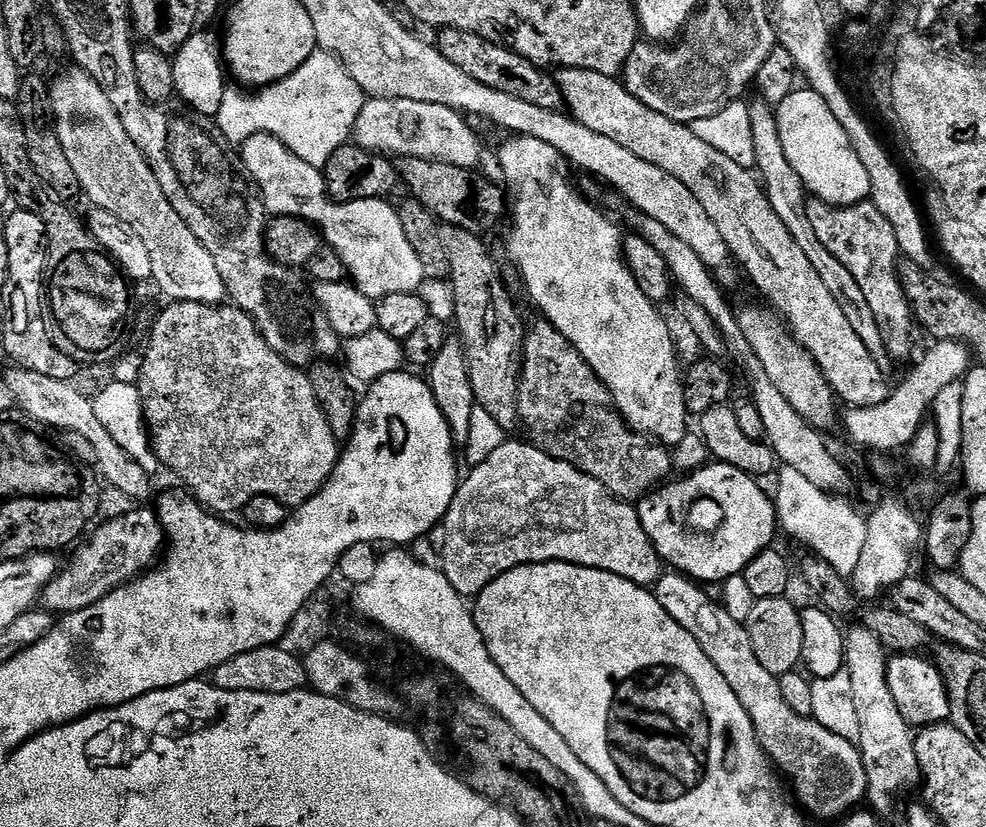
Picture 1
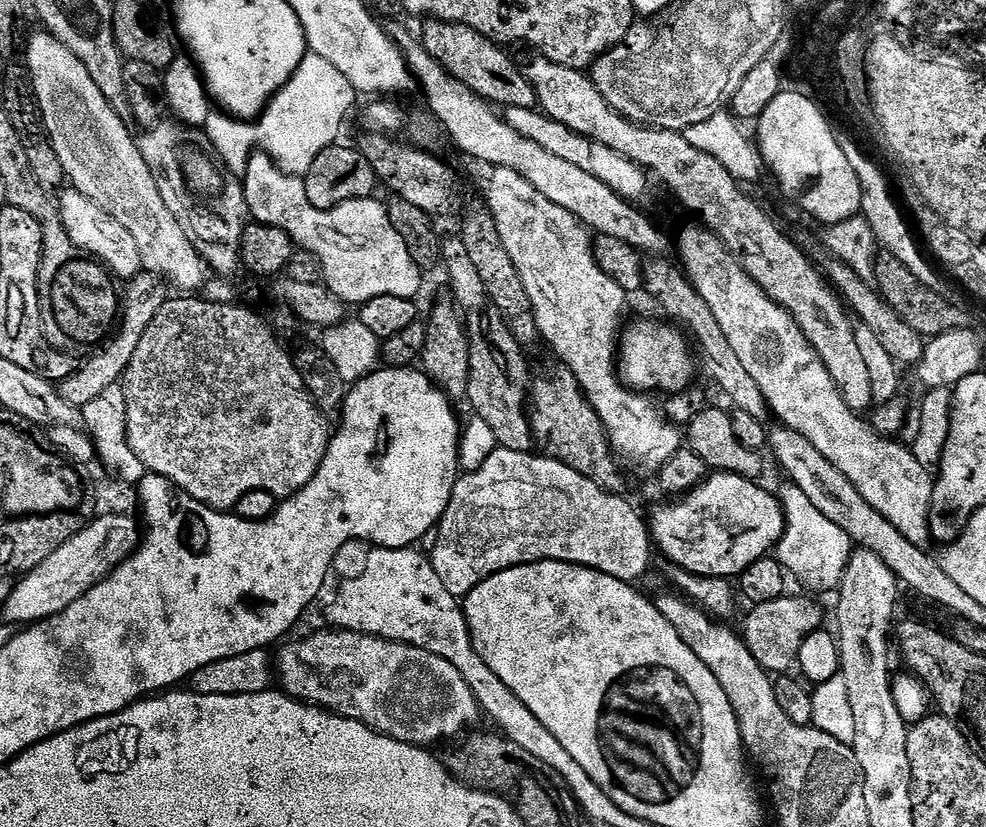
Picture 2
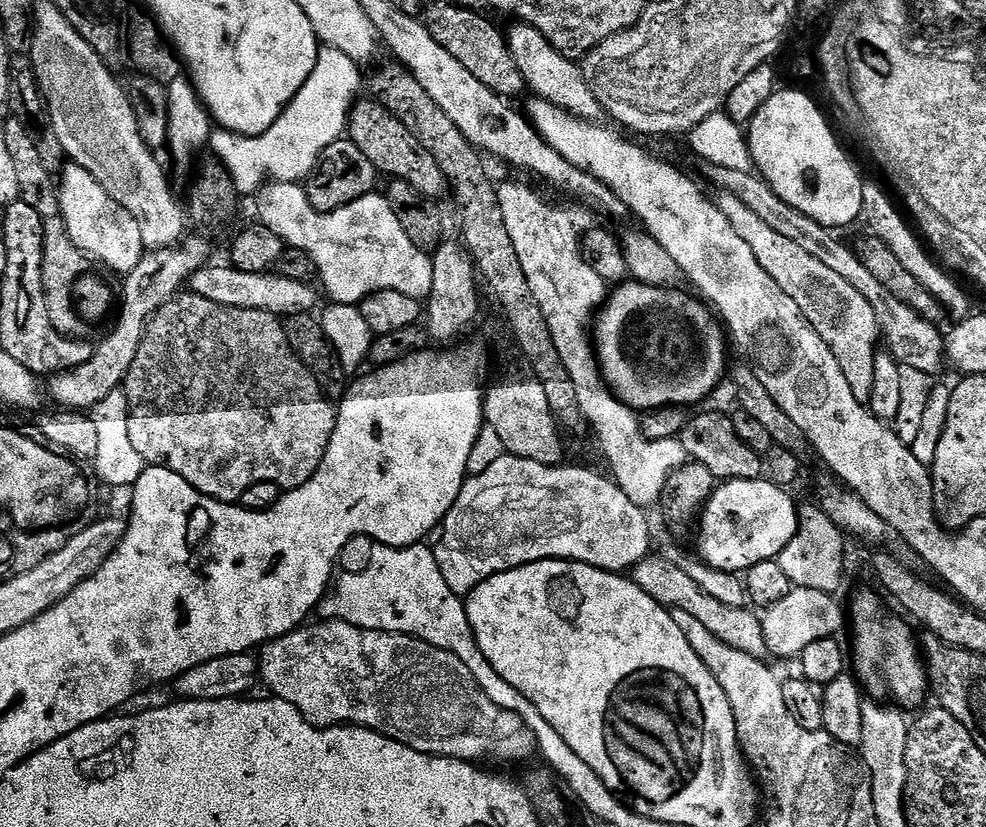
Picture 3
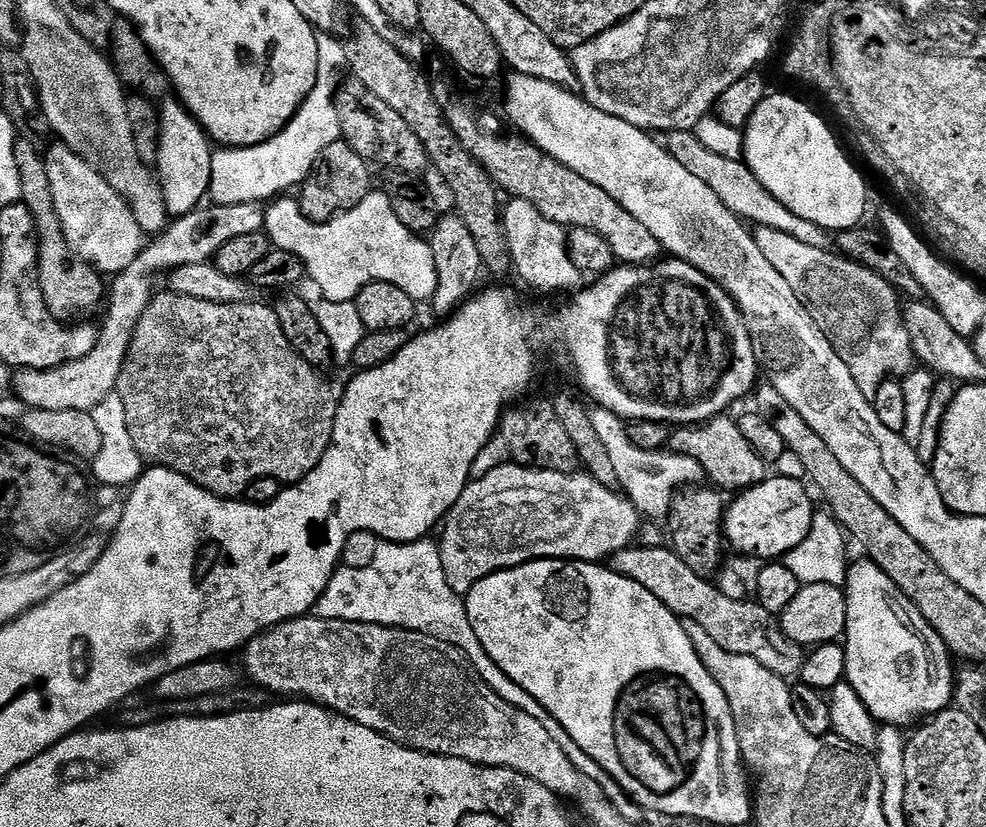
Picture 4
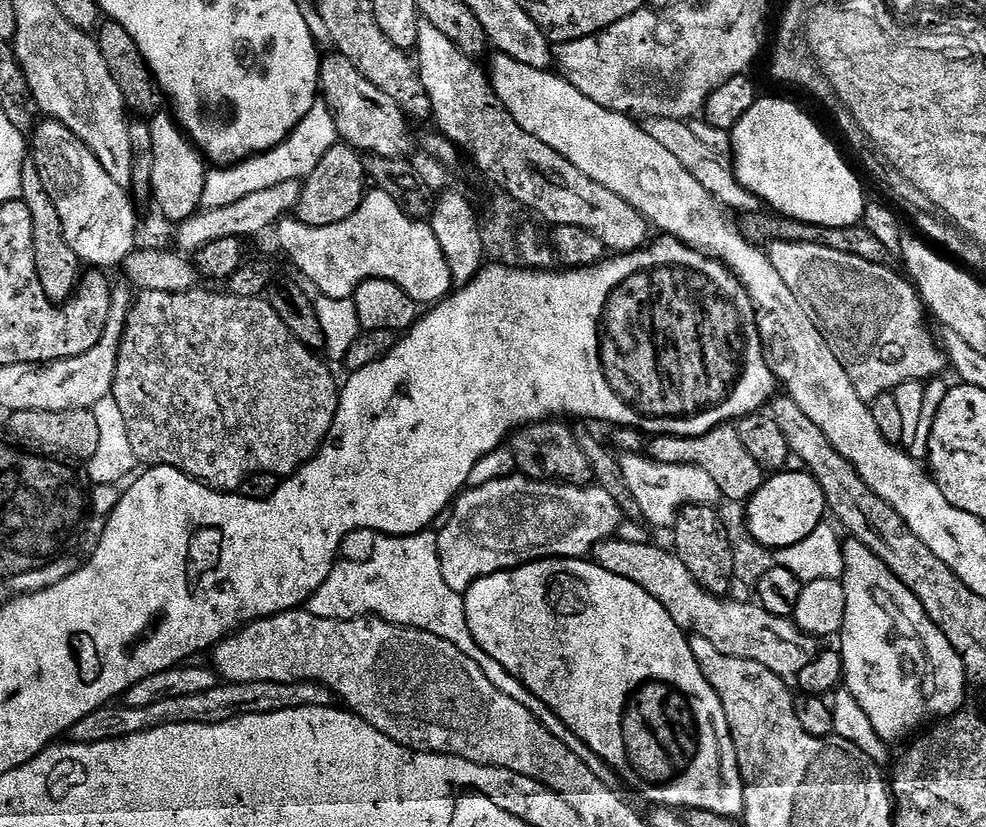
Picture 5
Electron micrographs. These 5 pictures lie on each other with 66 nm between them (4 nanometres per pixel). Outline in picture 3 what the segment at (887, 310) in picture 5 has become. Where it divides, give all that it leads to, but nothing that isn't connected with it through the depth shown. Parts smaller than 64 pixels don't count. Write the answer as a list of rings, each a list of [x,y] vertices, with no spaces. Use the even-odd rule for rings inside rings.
[[[724,192],[721,197],[722,200],[719,199],[717,201],[720,212],[726,216],[738,236],[749,244],[755,258],[760,262],[760,266],[773,276],[778,286],[785,290],[786,294],[794,299],[794,302],[798,302],[798,310],[802,310],[802,314],[810,322],[810,326],[814,326],[815,332],[830,346],[831,353],[838,360],[838,364],[842,368],[843,374],[846,375],[846,380],[850,383],[850,388],[855,398],[867,405],[871,398],[877,359],[875,352],[872,354],[872,351],[875,350],[876,344],[878,348],[878,341],[881,339],[880,323],[870,306],[870,302],[866,302],[866,298],[862,298],[862,294],[858,294],[858,290],[854,290],[854,286],[850,286],[850,282],[846,282],[846,278],[841,278],[838,274],[834,274],[834,270],[830,270],[830,266],[825,266],[823,262],[818,262],[818,258],[813,258],[811,254],[807,254],[806,250],[802,250],[800,246],[791,242],[790,238],[783,237],[782,234],[762,221],[762,218],[758,218],[742,202],[740,196]]]

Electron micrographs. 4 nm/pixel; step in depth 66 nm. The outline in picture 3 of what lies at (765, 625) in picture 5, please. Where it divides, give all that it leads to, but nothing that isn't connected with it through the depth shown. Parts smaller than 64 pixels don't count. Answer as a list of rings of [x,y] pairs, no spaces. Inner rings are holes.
[[[657,554],[645,556],[635,568],[631,569],[630,578],[639,588],[646,590],[646,594],[650,594],[650,598],[663,604],[665,608],[686,610],[686,614],[690,614],[690,618],[698,618],[698,622],[702,622],[702,626],[706,626],[706,630],[710,630],[710,634],[721,640],[726,646],[730,646],[734,650],[742,650],[742,654],[751,656],[764,658],[769,655],[764,636],[760,633],[761,617],[755,611],[752,613],[748,612],[747,607],[735,608],[718,602],[718,599],[704,593],[685,571],[678,570],[673,563],[664,561]]]

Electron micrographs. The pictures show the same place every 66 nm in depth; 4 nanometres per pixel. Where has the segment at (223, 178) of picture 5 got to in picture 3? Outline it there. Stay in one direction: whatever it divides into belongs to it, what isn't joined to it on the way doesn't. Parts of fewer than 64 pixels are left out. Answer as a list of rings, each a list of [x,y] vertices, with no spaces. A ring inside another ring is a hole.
[[[329,48],[321,51],[316,60],[314,70],[296,97],[284,107],[284,113],[276,119],[261,136],[237,136],[235,132],[216,130],[211,133],[210,148],[216,151],[215,159],[223,165],[225,171],[232,176],[233,184],[240,194],[255,193],[264,187],[267,180],[282,184],[294,184],[303,181],[316,169],[321,154],[334,141],[345,135],[348,127],[348,113],[357,99],[356,91],[360,88],[360,72],[357,61],[351,60],[346,54]]]

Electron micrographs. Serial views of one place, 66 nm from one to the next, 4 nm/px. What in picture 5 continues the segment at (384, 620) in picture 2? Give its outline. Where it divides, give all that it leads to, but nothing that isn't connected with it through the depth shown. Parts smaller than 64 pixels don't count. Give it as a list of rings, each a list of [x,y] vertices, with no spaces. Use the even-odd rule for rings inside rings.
[[[431,530],[416,532],[413,536],[377,535],[374,558],[370,558],[370,562],[340,560],[333,564],[326,582],[322,582],[322,586],[318,586],[318,590],[308,600],[307,612],[331,620],[357,620],[359,616],[376,616],[391,624],[438,634],[438,638],[454,642],[454,646],[462,653],[477,662],[479,669],[498,690],[530,710],[540,724],[545,725],[566,747],[581,749],[583,741],[537,695],[526,690],[500,662],[478,646],[466,622],[463,595],[450,590],[450,586],[446,586],[446,578],[442,578],[436,537],[437,533]]]

